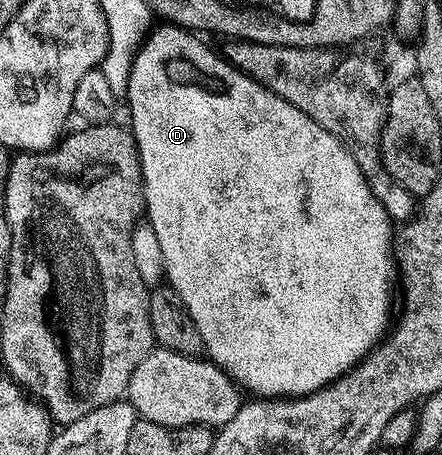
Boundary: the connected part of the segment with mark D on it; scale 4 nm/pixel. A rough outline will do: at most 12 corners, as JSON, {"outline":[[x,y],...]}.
{"outline":[[156,25],[126,102],[164,279],[256,397],[389,330],[334,133]]}

